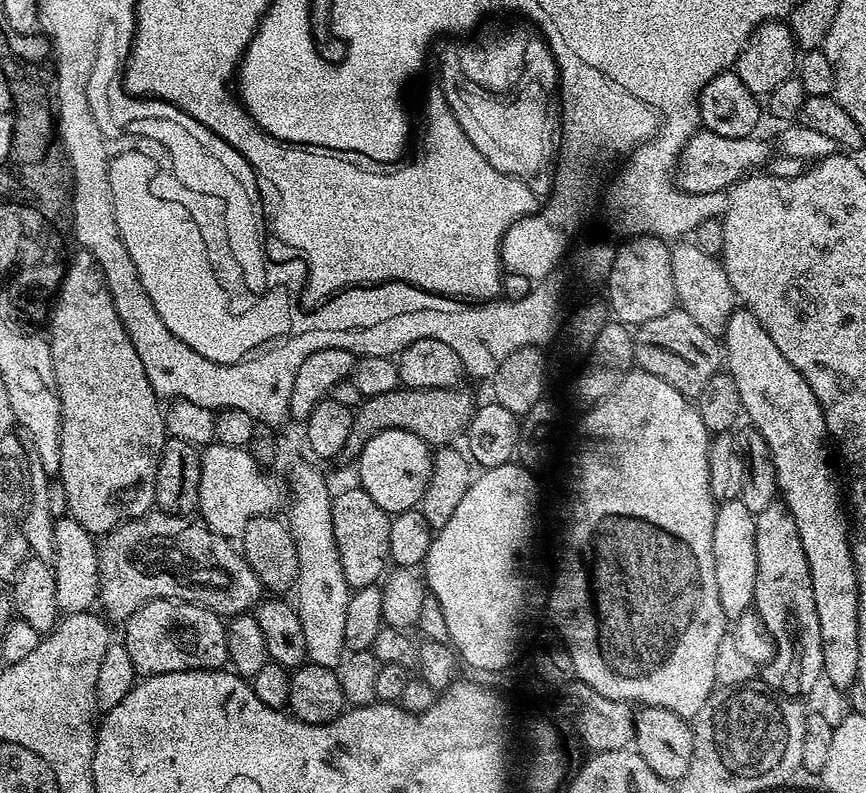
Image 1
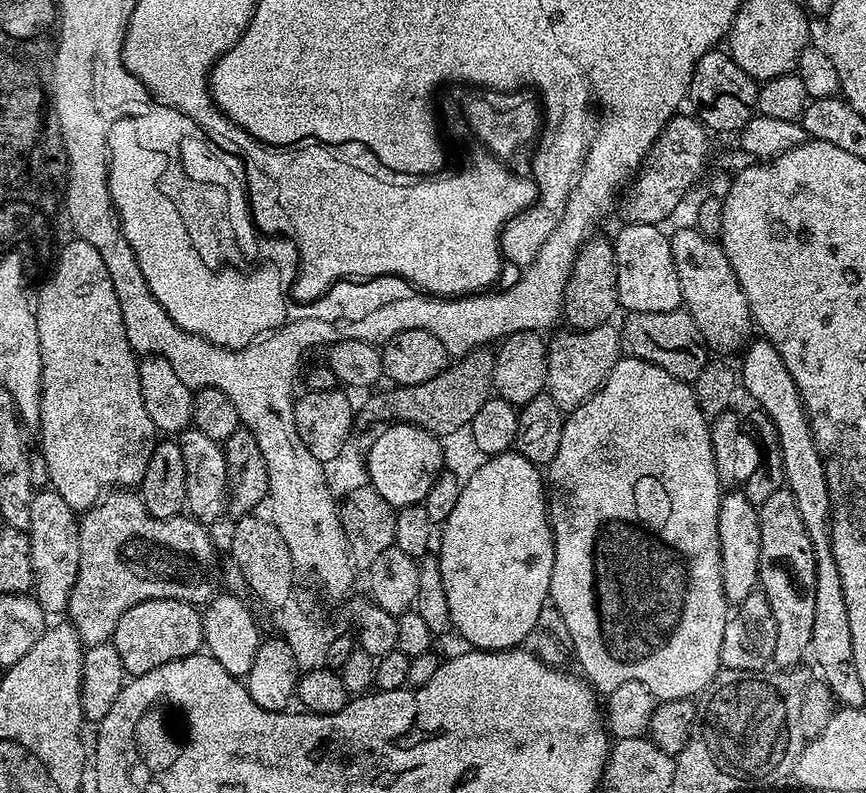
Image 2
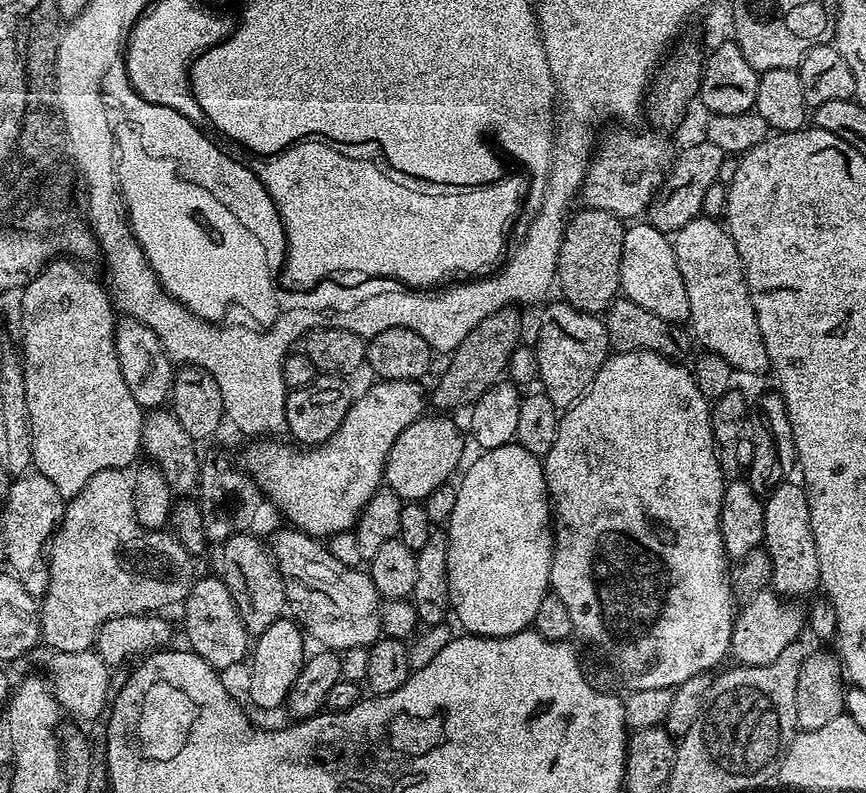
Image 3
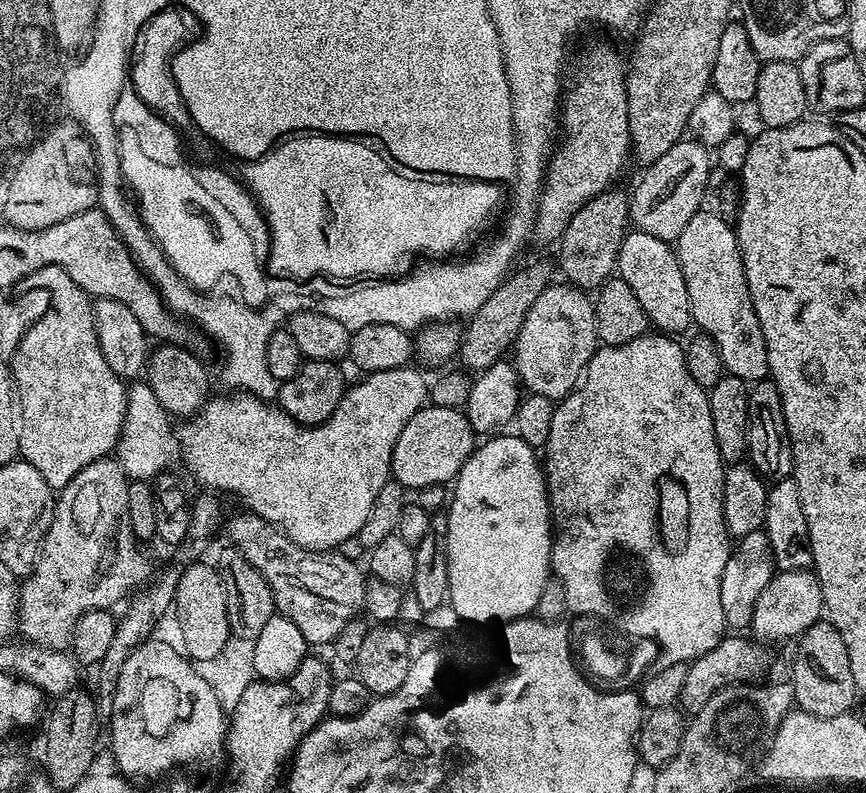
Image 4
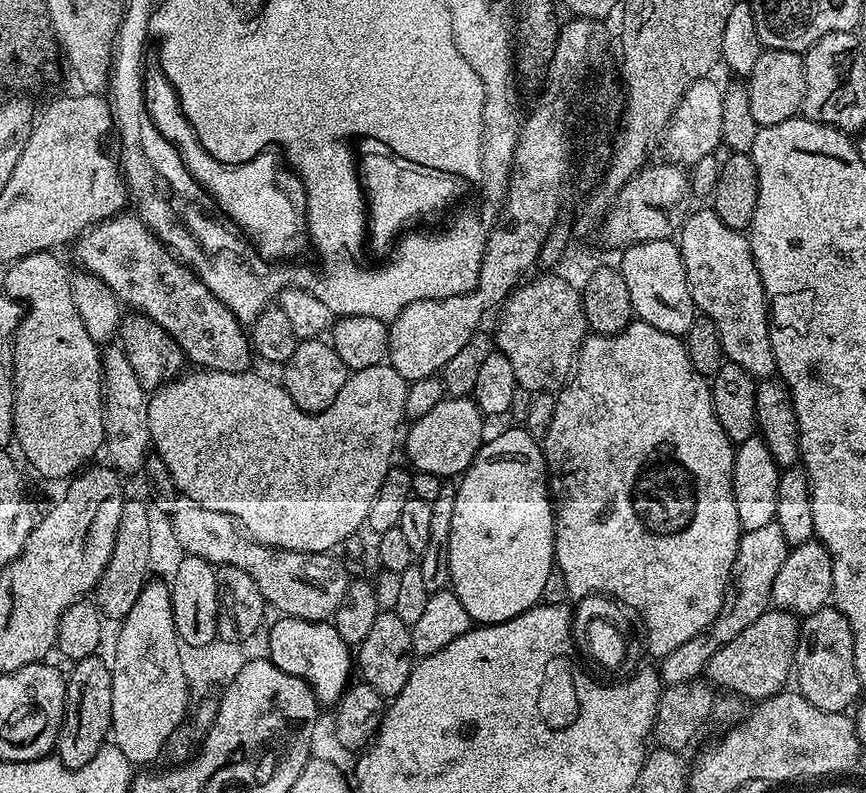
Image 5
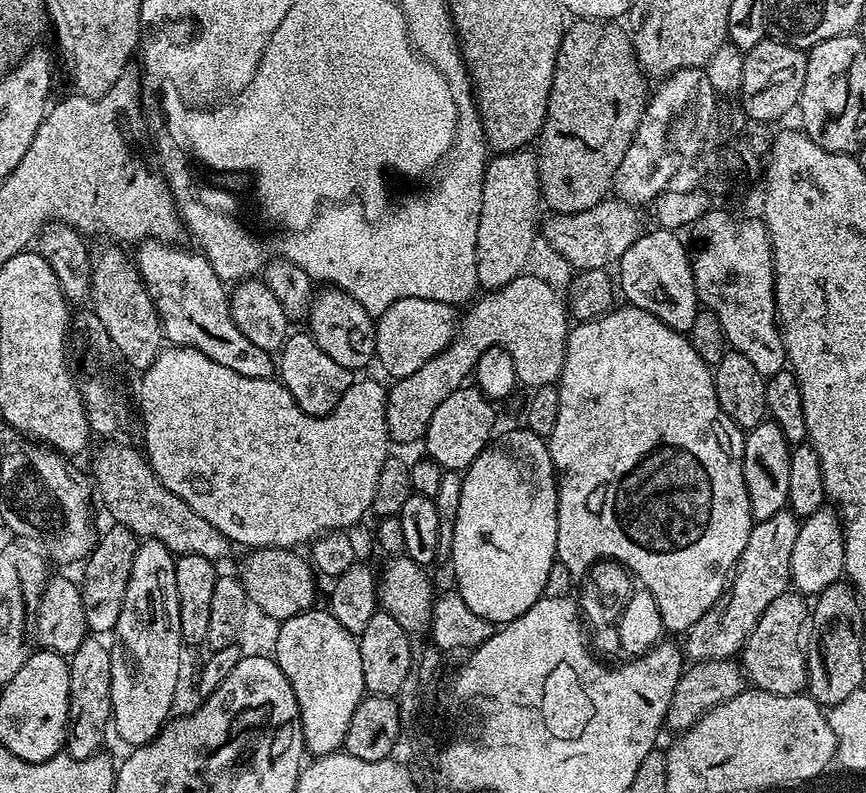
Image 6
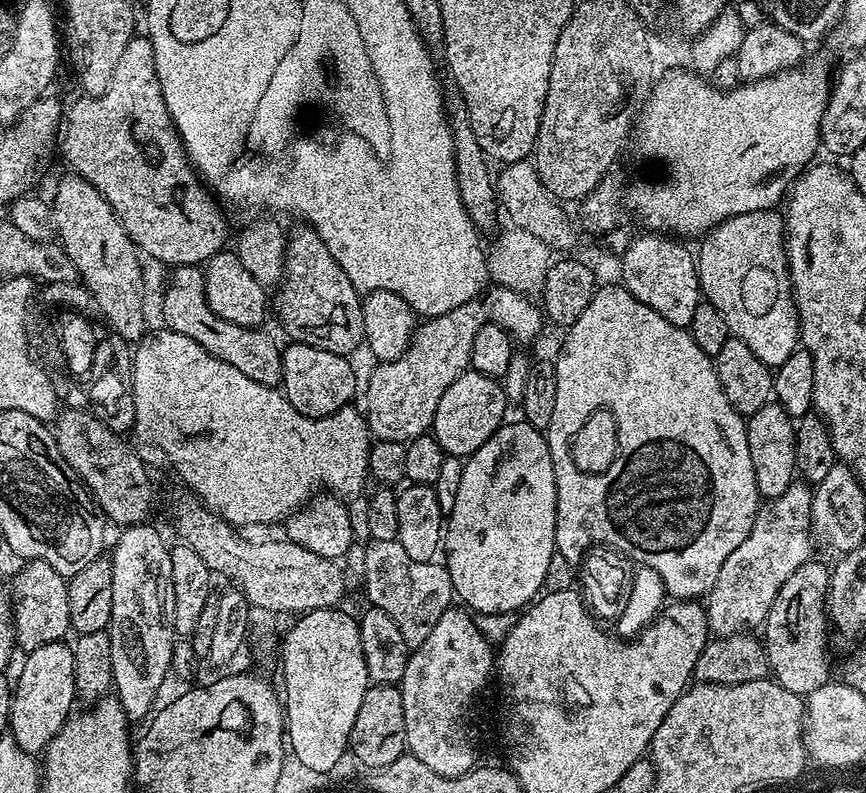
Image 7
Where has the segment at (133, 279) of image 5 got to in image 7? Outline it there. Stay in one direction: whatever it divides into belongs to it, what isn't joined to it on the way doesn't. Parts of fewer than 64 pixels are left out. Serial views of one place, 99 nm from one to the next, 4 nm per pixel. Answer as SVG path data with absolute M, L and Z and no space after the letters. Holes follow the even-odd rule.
M177 267L175 271L171 273L170 279L166 284L166 291L163 293L162 297L163 307L166 309L167 315L166 324L172 331L178 334L186 334L186 338L194 338L194 342L198 342L202 346L202 350L214 354L214 358L218 358L222 362L230 362L230 366L234 366L234 370L242 370L242 374L246 374L246 378L254 378L254 382L258 382L262 386L274 388L281 383L281 345L276 345L275 342L264 333L264 330L243 328L242 326L231 324L222 318L218 318L218 314L214 314L214 310L210 310L210 306L206 302L206 294L204 293L204 273L199 267Z

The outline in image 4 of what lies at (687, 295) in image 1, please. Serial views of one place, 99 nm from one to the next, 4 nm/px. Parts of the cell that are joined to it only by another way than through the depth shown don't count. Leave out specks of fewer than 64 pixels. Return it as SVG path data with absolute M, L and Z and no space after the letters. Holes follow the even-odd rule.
M707 210L696 212L674 241L674 251L686 282L695 327L718 346L725 373L749 382L769 379L766 338L750 298L733 225Z

